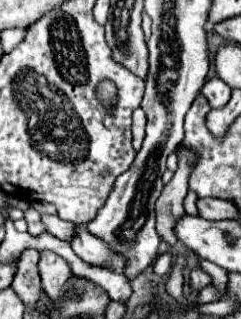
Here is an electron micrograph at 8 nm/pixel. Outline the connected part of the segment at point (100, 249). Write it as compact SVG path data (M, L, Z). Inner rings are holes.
M85 227L77 229L77 235L73 237L71 247L74 253L77 253L83 261L87 261L91 265L107 267L107 269L117 271L117 273L125 271L125 267L127 267L125 255L111 249L111 245L105 243L103 239L91 235Z

